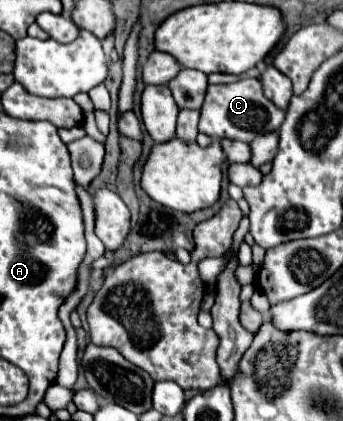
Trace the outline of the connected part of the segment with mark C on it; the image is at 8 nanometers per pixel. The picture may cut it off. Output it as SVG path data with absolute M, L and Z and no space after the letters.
M247 78L247 80L233 82L233 84L217 84L217 86L207 88L205 102L201 106L199 132L211 138L229 138L229 140L251 142L257 134L279 130L283 120L285 120L285 112L277 108L271 100L265 98L259 78Z

